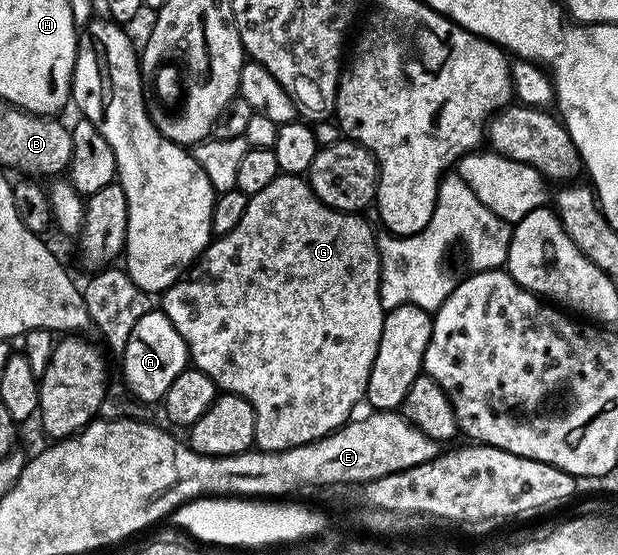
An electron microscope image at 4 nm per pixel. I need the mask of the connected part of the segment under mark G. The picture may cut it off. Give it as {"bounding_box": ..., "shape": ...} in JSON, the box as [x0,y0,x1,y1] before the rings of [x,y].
{"bounding_box":[160,172,384,450],"shape":[[[279,172],[276,180],[268,184],[268,188],[247,197],[240,224],[236,224],[232,232],[215,237],[202,253],[202,257],[191,265],[188,273],[161,295],[160,309],[166,313],[168,320],[172,320],[172,324],[176,324],[176,332],[184,336],[193,369],[207,374],[217,384],[219,391],[238,394],[252,404],[256,412],[254,446],[259,450],[287,450],[317,442],[319,438],[325,438],[327,434],[339,430],[351,421],[358,401],[361,403],[365,399],[368,376],[372,372],[382,335],[384,311],[380,296],[382,261],[376,230],[362,217],[361,213],[346,214],[342,210],[328,208],[314,195],[305,177]]]}

